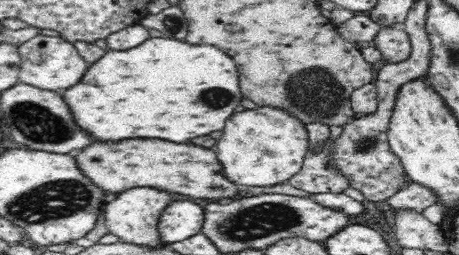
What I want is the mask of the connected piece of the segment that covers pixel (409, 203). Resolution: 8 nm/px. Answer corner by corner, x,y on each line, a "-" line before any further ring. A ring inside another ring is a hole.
408,183
402,190
393,194
384,203
390,206
390,209
395,211
416,211
422,215
422,212
432,206
436,202
436,195
428,188
423,188
418,184

